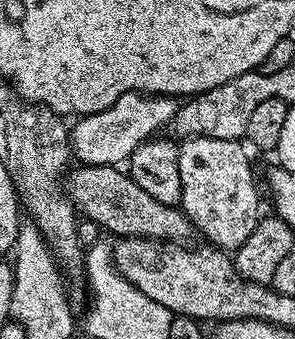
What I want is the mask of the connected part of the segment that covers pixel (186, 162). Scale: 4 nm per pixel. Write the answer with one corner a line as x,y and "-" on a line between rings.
189,136
181,139
179,146
178,174
182,174
179,207
207,243
225,250
240,248
254,234
254,226
262,218
260,192
256,189
249,149
240,140
206,136

